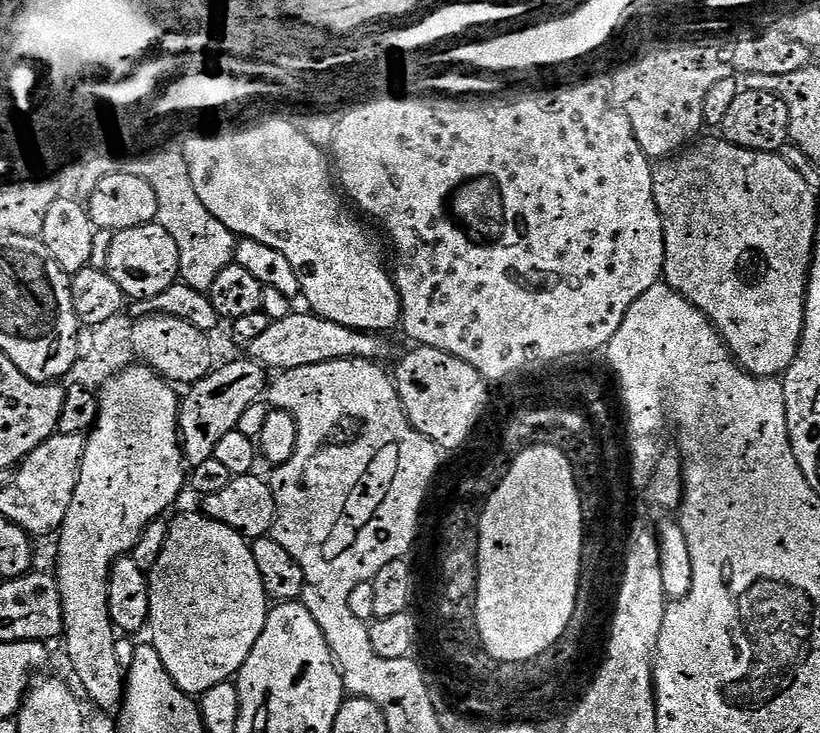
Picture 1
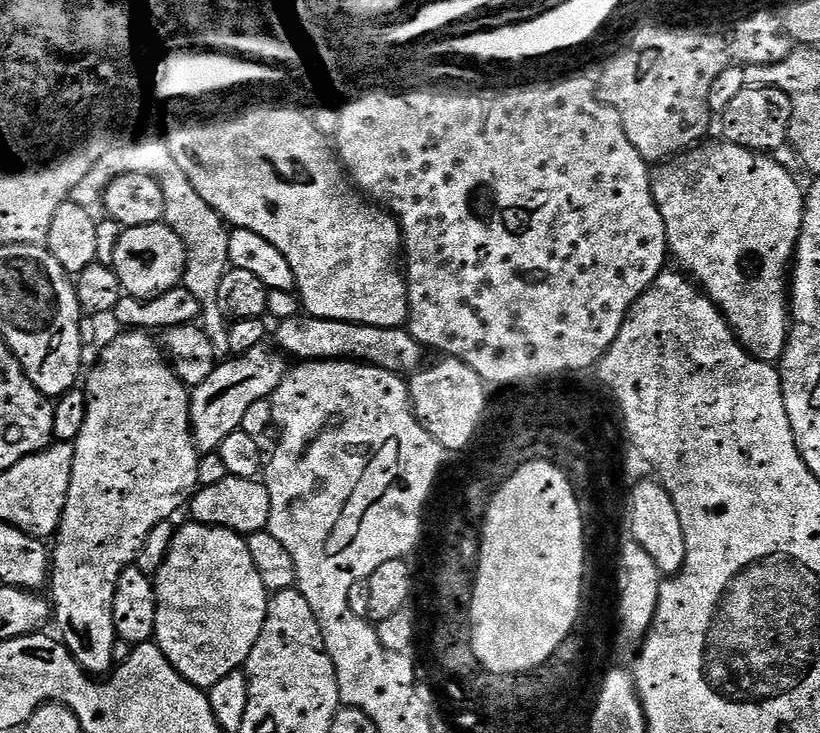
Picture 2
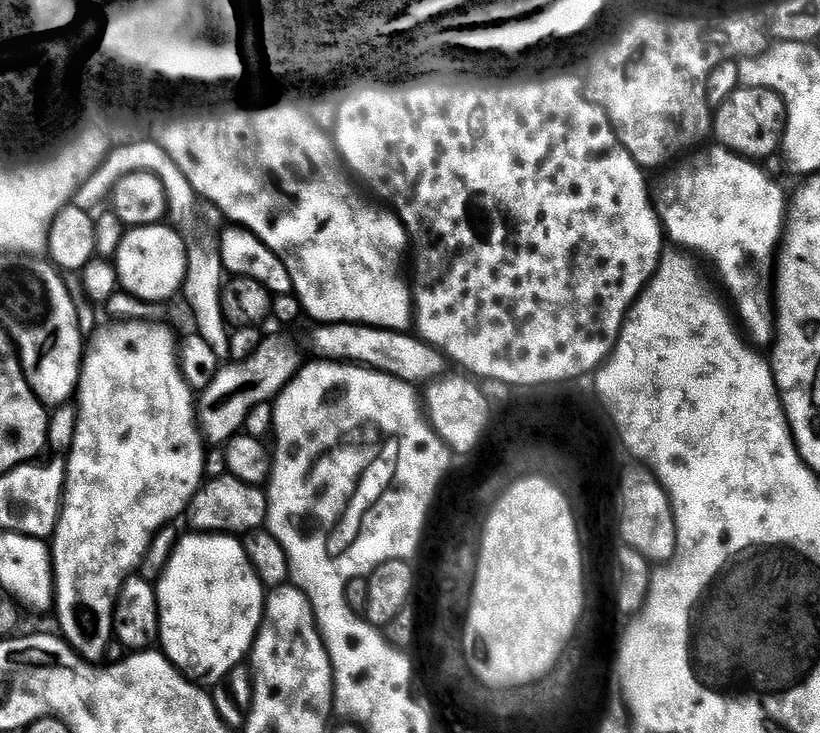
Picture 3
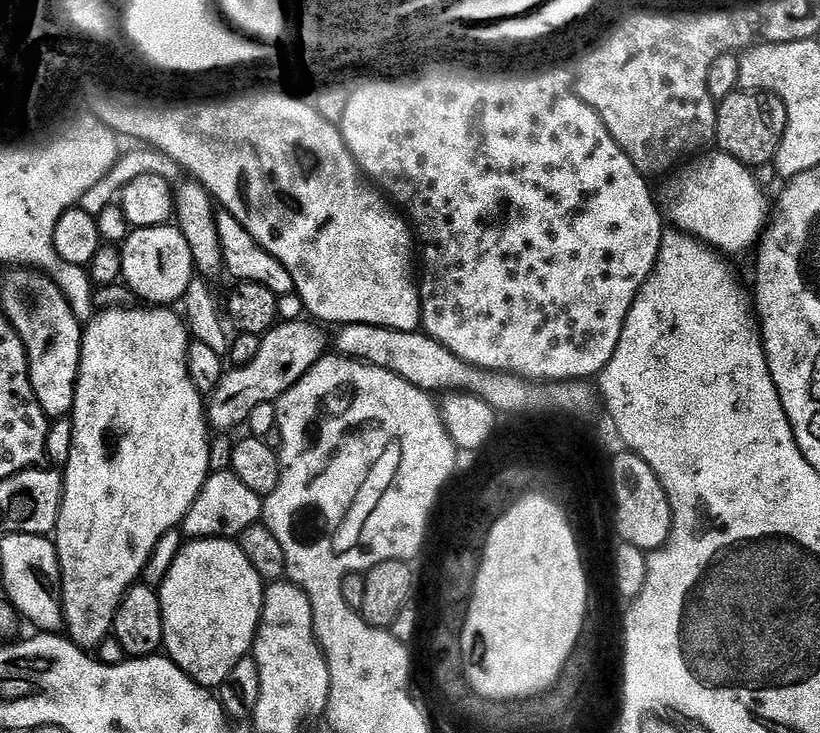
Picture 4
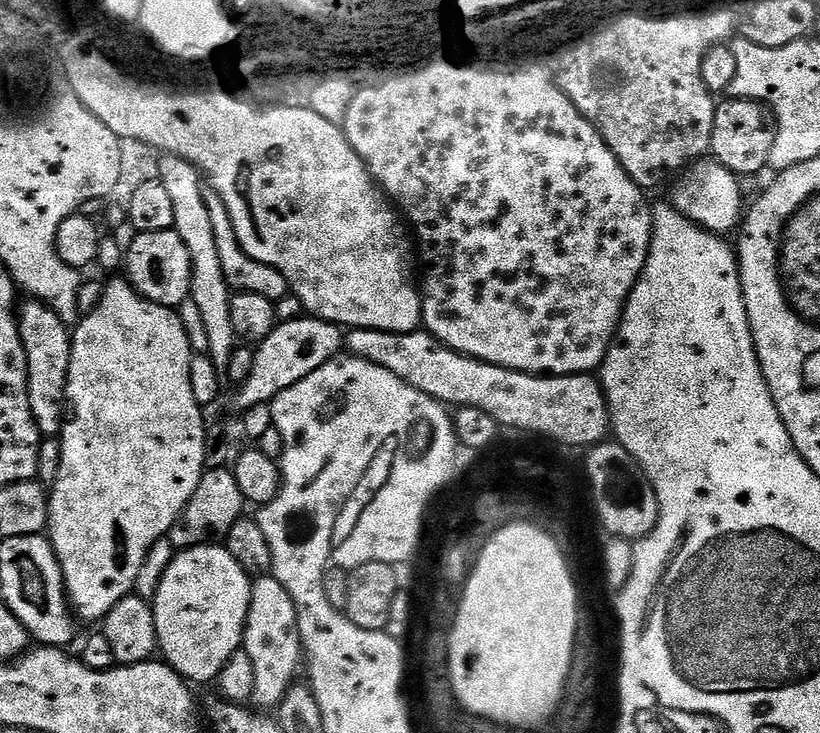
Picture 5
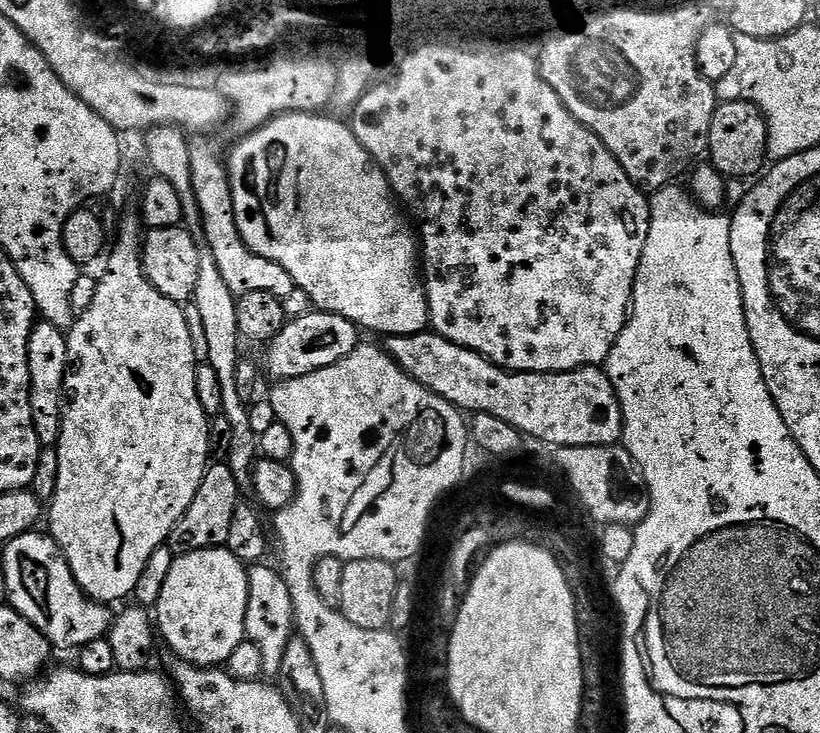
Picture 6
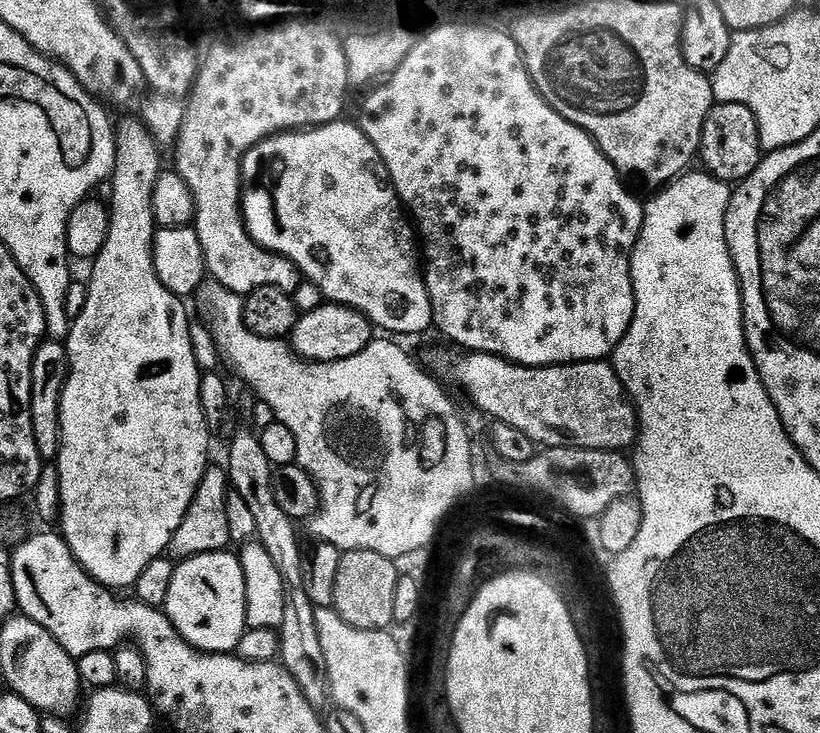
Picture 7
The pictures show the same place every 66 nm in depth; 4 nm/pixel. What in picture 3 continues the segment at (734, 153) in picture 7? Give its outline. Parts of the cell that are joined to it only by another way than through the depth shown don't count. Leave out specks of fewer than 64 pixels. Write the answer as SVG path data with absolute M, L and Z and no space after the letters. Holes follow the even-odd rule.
M736 87L714 108L714 136L723 147L753 162L764 162L767 156L781 151L788 107L774 90L769 88Z

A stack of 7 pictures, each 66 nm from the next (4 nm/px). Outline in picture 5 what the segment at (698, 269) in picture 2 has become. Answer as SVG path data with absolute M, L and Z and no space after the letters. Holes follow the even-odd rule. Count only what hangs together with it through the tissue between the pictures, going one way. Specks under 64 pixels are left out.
M701 158L689 164L675 177L674 183L676 185L673 186L670 197L672 207L695 221L700 228L707 228L709 232L717 234L728 234L732 227L733 231L741 223L742 209L745 207L744 200L740 197L741 181L736 173L715 158Z

